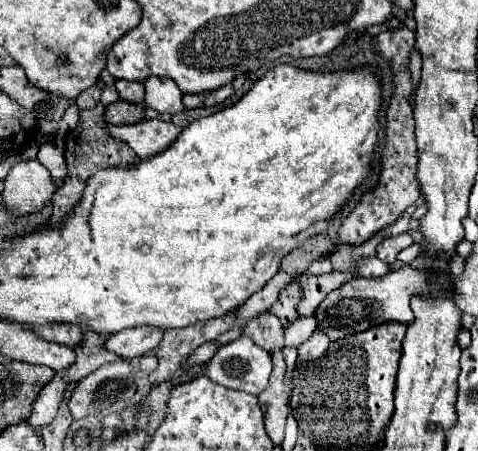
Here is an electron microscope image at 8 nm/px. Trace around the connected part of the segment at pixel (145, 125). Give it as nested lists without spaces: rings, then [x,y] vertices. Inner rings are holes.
[[[145,119],[141,123],[127,127],[109,125],[109,133],[127,141],[133,147],[133,151],[139,155],[139,159],[147,159],[169,147],[175,141],[175,137],[181,133],[181,127],[161,119]]]

